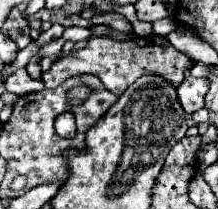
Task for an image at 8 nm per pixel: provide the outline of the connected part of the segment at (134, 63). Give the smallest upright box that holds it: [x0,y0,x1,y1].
[41,34,195,96]

